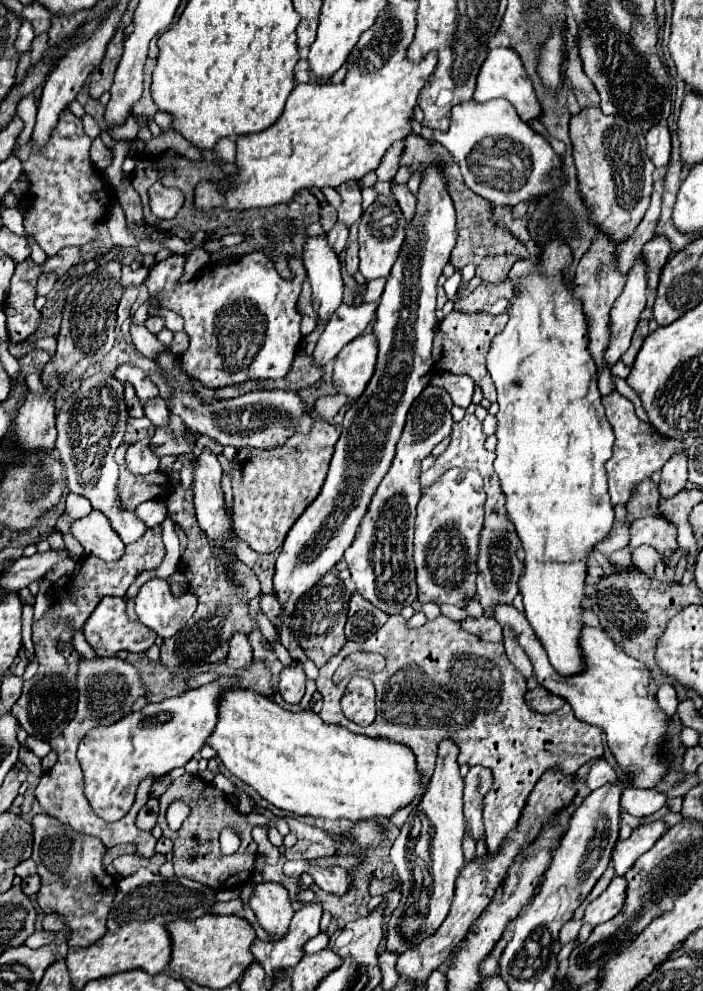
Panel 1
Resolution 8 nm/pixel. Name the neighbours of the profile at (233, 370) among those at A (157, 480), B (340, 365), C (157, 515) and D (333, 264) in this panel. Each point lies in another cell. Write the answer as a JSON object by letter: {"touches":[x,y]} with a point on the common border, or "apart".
{"A":"apart","B":"apart","C":"apart","D":{"touches":[304,267]}}

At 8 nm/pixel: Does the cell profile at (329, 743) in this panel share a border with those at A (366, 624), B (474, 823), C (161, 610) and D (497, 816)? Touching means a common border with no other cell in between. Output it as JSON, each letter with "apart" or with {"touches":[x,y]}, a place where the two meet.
{"A":"apart","B":"apart","C":"apart","D":{"touches":[377,737]}}

